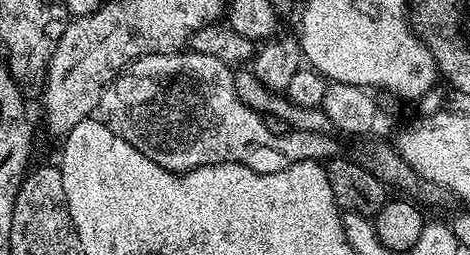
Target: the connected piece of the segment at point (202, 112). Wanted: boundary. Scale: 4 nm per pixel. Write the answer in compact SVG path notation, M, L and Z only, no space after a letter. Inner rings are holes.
M190 49L184 50L182 53L174 55L145 55L138 60L137 67L140 67L139 75L130 75L124 73L118 79L109 84L105 89L105 93L99 102L102 118L112 127L117 134L125 141L129 141L129 145L133 145L133 149L137 149L141 153L145 153L145 157L149 157L149 161L157 161L157 165L161 165L166 171L182 173L184 171L192 171L198 167L208 167L214 163L240 163L249 169L253 169L257 173L264 175L265 173L277 173L285 170L289 165L300 163L300 161L326 161L336 154L335 143L327 133L305 133L304 131L287 130L283 135L277 133L269 133L266 118L260 112L254 111L249 105L245 105L241 101L241 97L235 92L235 75L229 73L226 75L225 65L221 61L217 61L217 57L205 57L201 53ZM191 71L207 71L200 79L194 79Z

